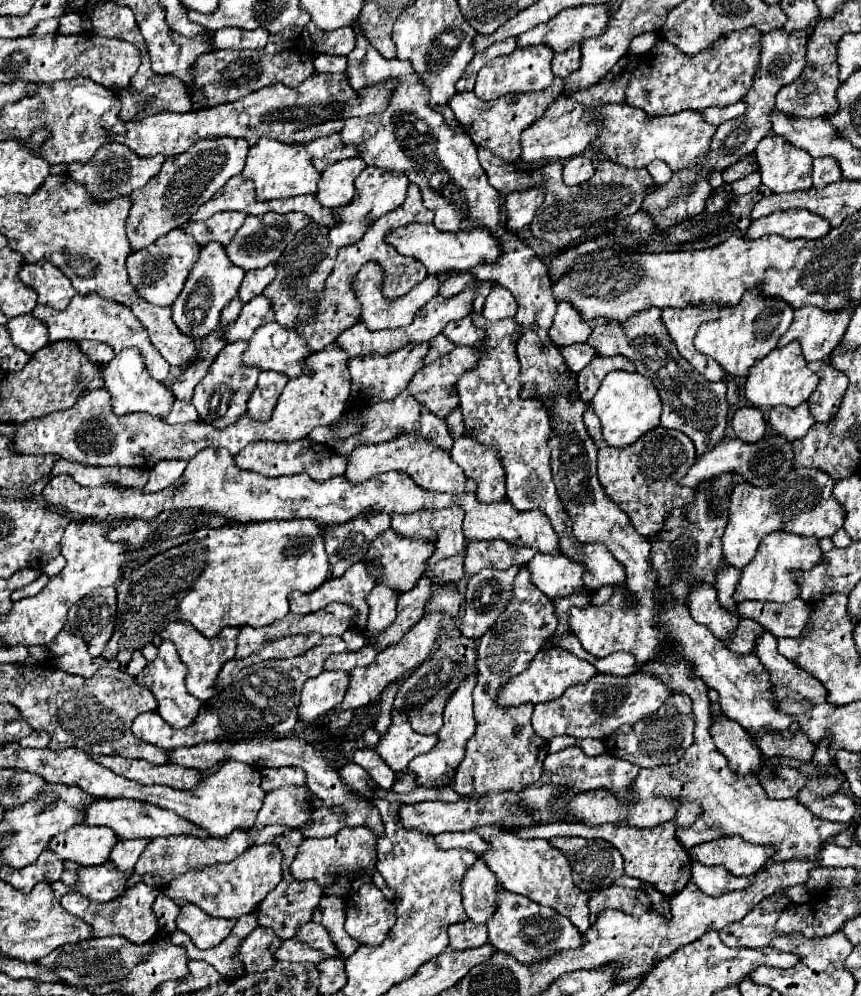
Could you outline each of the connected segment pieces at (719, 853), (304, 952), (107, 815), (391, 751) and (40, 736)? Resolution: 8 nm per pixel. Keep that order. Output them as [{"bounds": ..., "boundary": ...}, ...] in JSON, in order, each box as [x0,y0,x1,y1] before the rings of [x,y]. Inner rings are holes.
[{"bounds":[689,837,773,877],"boundary":[[[721,837],[717,841],[701,843],[689,849],[703,865],[723,865],[735,877],[745,877],[757,873],[767,859],[771,859],[773,849],[767,845],[749,845],[741,837]]]},{"bounds":[275,937,325,963],"boundary":[[[297,937],[283,941],[275,957],[277,961],[307,961],[307,963],[321,963],[325,959],[325,955],[319,949],[303,945],[303,941],[297,941]]]},{"bounds":[85,799,209,839],"boundary":[[[97,799],[93,805],[89,805],[85,809],[85,815],[87,815],[89,825],[107,825],[115,831],[115,835],[119,839],[137,839],[137,837],[155,839],[155,837],[167,837],[167,835],[193,835],[199,839],[209,837],[209,833],[205,833],[205,829],[179,817],[177,813],[155,807],[151,803],[135,801],[135,799],[105,799],[105,801]]]},{"bounds":[375,711,437,771],"boundary":[[[391,711],[391,725],[387,735],[381,735],[375,745],[375,753],[393,769],[403,771],[407,763],[433,749],[437,743],[437,735],[419,735],[411,729],[409,719],[401,711]]]},{"bounds":[19,731,49,747],"boundary":[[[33,731],[29,737],[21,739],[19,745],[25,745],[25,747],[47,747],[49,743],[49,733],[43,733],[43,731]]]}]

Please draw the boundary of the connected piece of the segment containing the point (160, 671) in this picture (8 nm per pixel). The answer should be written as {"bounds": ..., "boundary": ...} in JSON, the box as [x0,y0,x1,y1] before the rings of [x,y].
{"bounds":[137,641,203,729],"boundary":[[[163,641],[163,645],[159,647],[157,659],[147,663],[147,667],[137,675],[137,683],[149,687],[149,691],[155,695],[155,699],[159,703],[157,713],[165,719],[165,723],[169,723],[175,729],[189,727],[195,721],[195,717],[199,715],[201,707],[203,707],[203,703],[197,697],[187,693],[185,675],[187,675],[187,667],[185,667],[183,661],[179,661],[175,645],[169,645],[169,641]]]}

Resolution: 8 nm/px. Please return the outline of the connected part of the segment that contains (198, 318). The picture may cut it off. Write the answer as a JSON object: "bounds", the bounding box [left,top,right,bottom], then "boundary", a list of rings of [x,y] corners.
{"bounds":[173,243,245,339],"boundary":[[[209,243],[205,247],[201,247],[201,257],[195,263],[195,267],[191,269],[185,289],[181,291],[181,295],[177,297],[173,309],[173,321],[179,327],[181,333],[185,333],[187,337],[193,339],[203,339],[207,337],[217,325],[219,325],[219,315],[221,309],[237,295],[239,285],[243,281],[245,271],[237,269],[237,265],[233,265],[223,249],[223,245],[217,243]]]}

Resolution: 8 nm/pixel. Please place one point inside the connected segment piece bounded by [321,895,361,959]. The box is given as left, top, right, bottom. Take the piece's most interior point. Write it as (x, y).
(333, 909)

